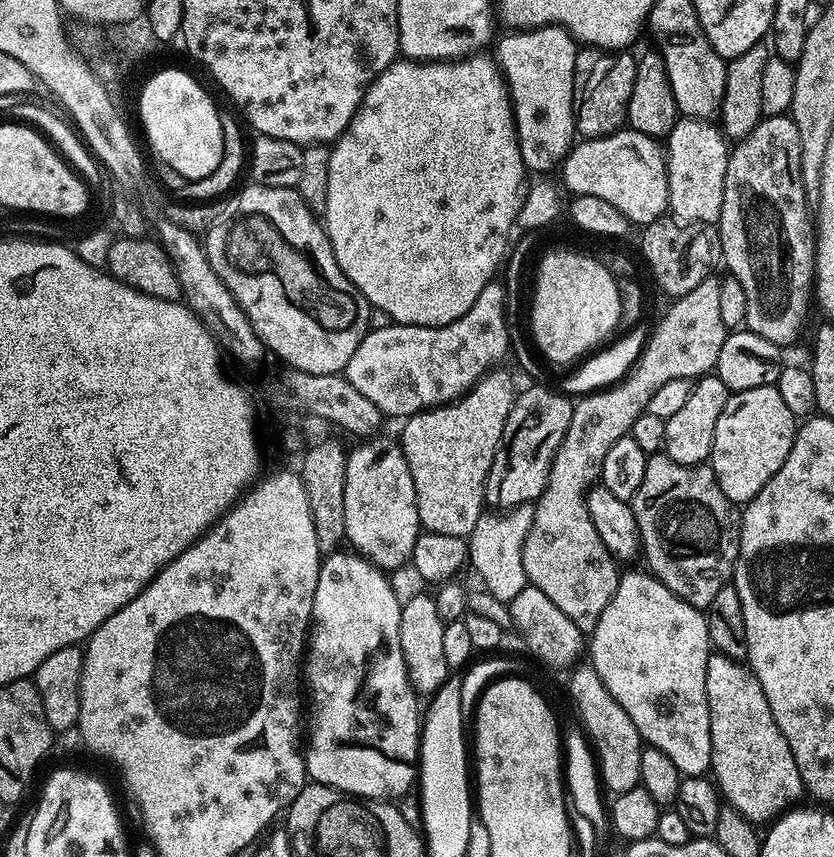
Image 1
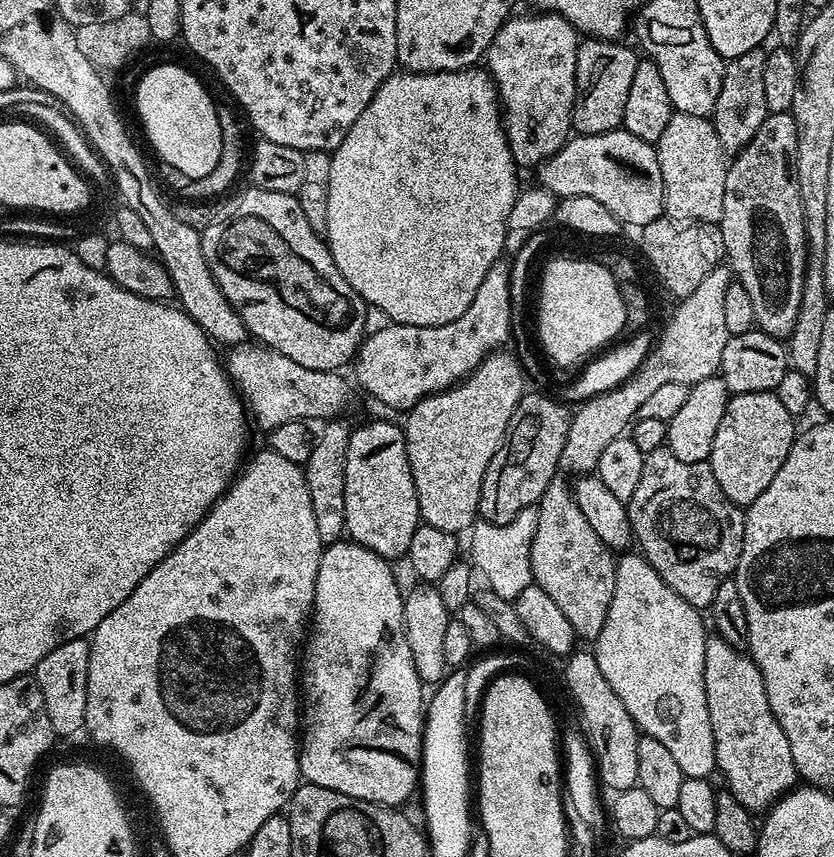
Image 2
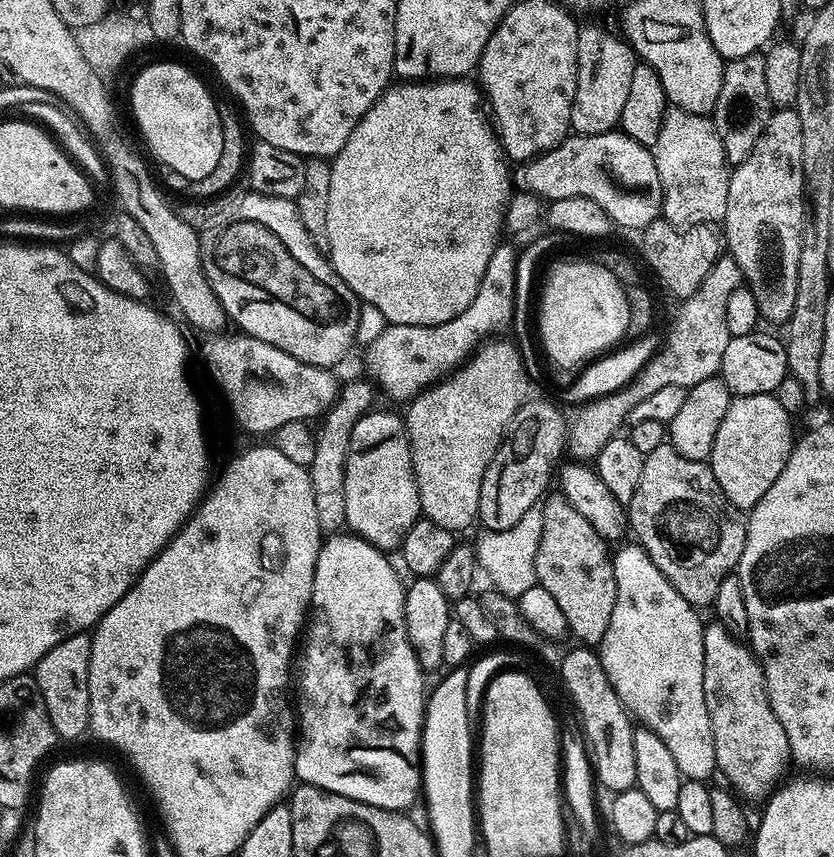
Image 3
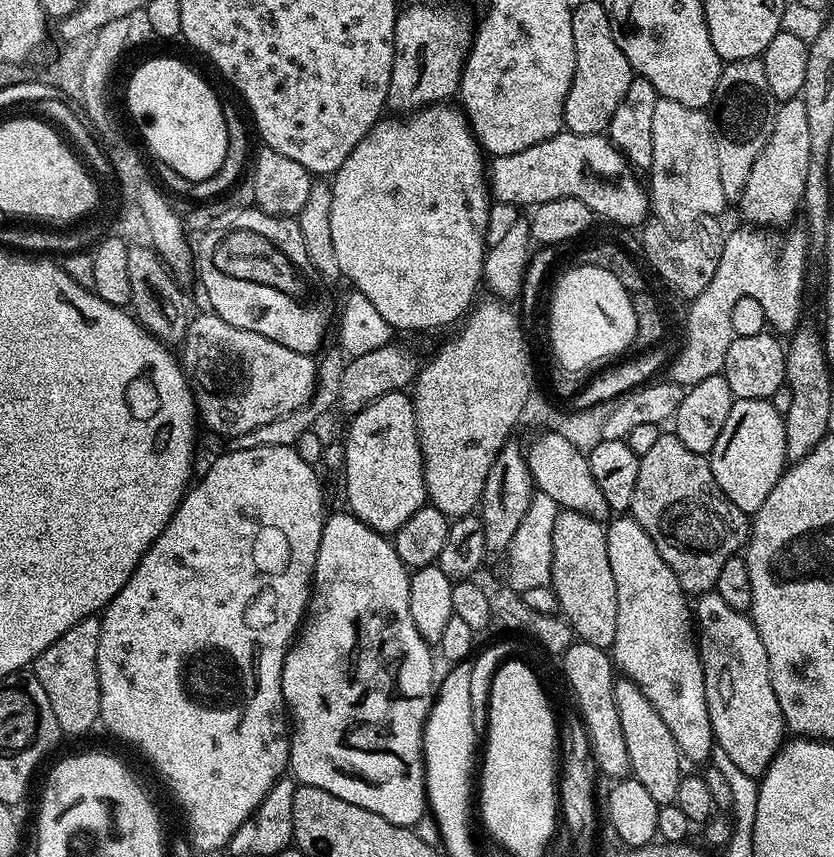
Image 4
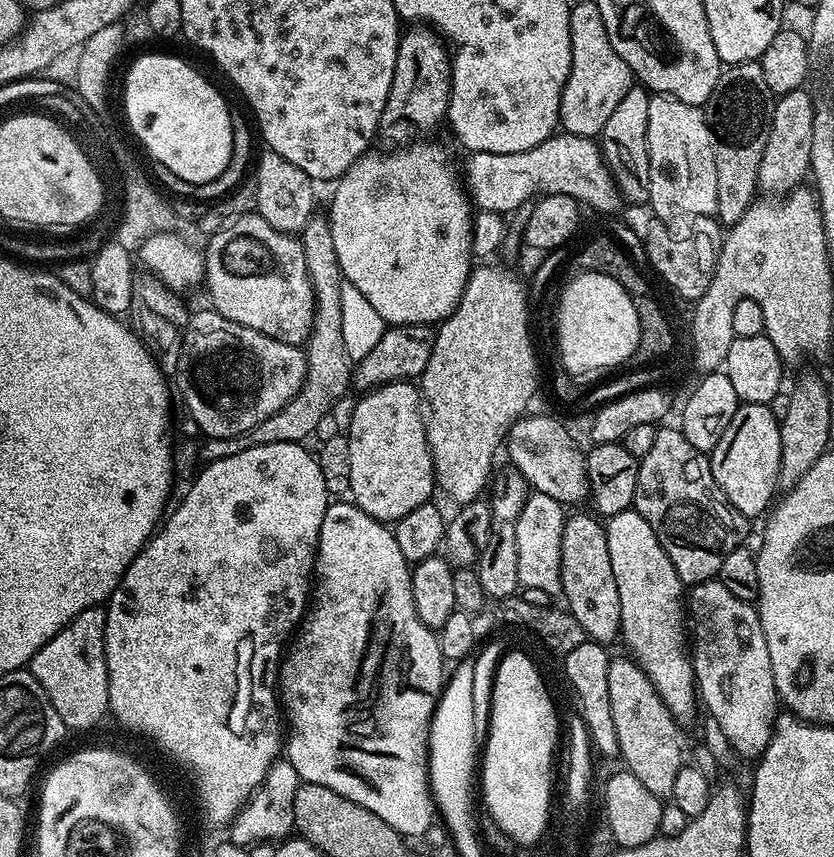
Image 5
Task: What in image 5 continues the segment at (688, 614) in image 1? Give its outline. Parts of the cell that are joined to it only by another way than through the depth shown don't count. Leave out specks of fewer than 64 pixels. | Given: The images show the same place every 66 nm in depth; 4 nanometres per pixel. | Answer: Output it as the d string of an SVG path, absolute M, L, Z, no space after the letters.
M635 510L619 512L607 517L606 546L610 550L610 566L614 570L614 582L618 582L618 602L622 606L620 636L628 643L631 659L639 664L658 690L662 702L677 722L692 720L698 712L698 685L692 673L692 661L686 651L686 588L681 584L666 550L658 542L650 522Z

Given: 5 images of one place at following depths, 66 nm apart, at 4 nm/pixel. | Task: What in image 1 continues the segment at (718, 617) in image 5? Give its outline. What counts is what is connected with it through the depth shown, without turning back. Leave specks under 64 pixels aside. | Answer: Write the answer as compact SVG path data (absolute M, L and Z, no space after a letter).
M719 654L709 655L708 669L706 670L706 702L710 710L710 742L712 743L712 767L710 772L714 777L714 783L721 797L756 826L762 826L764 823L764 825L767 825L769 822L783 816L785 812L789 811L797 803L795 800L799 796L803 797L805 795L804 783L802 782L802 774L798 774L798 766L794 762L794 754L790 754L790 746L786 742L782 730L778 730L778 722L774 722L774 714L770 714L770 702L766 702L766 694L762 694L762 686L758 682L758 678L752 673L752 669L744 662L730 660Z

